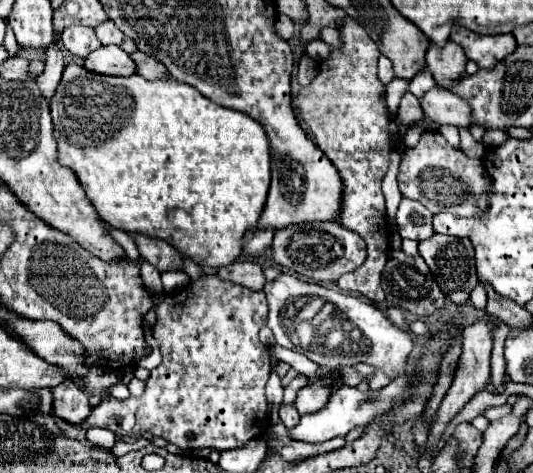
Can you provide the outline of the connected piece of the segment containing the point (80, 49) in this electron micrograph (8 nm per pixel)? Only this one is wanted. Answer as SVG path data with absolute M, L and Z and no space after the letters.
M84 25L66 27L62 33L62 43L72 55L78 55L78 57L88 57L92 51L96 51L100 47L100 41L98 41L94 29L84 27Z

